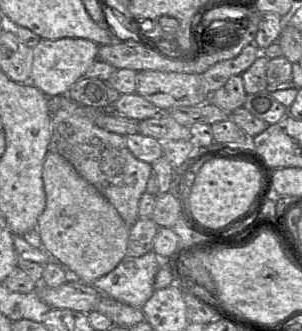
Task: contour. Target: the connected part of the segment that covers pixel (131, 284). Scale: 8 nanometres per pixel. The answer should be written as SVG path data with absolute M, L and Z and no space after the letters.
M153 250L140 257L126 255L114 270L91 285L103 295L141 309L155 290L155 275L162 262Z

